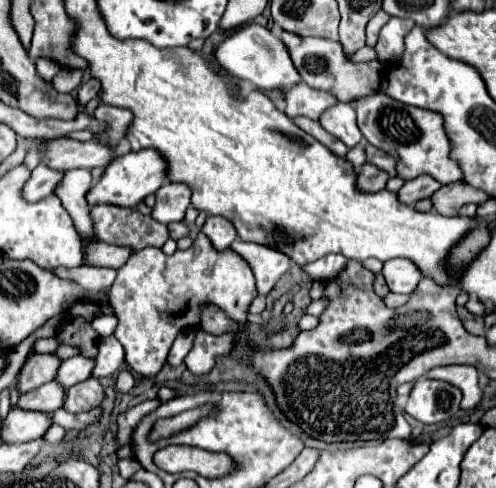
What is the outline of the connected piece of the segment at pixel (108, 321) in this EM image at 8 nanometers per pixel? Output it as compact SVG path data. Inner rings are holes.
M100 315L92 321L92 329L100 335L100 337L106 337L106 335L112 335L114 329L116 329L116 321L114 321L114 315Z

